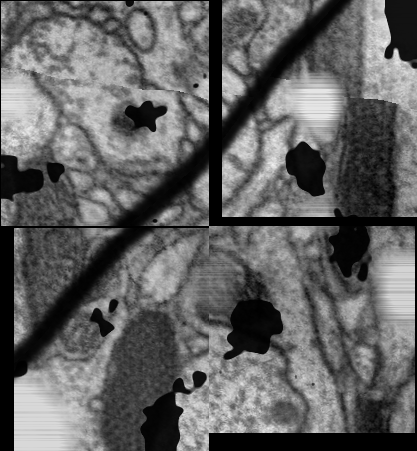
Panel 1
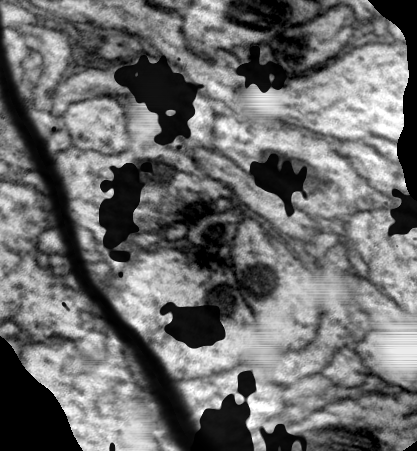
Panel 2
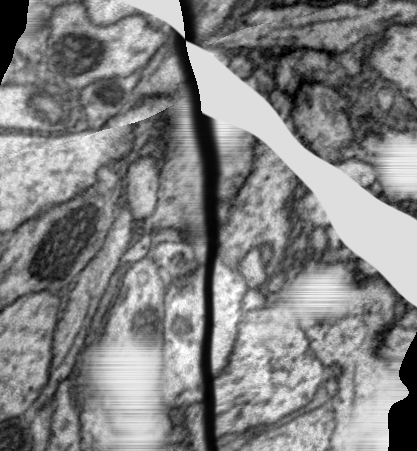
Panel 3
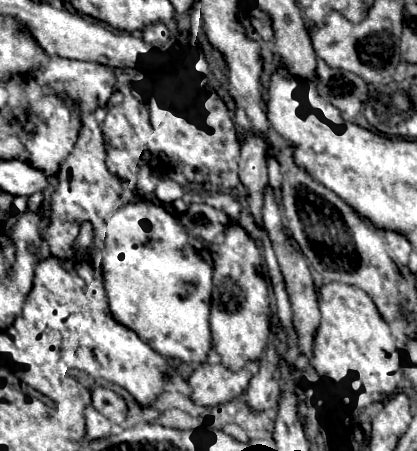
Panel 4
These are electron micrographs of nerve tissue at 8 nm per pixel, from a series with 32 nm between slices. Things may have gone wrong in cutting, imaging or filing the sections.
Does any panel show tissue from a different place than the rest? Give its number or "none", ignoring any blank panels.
1

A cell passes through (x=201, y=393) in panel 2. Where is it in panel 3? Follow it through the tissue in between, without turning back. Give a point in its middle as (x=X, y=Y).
(x=277, y=371)

